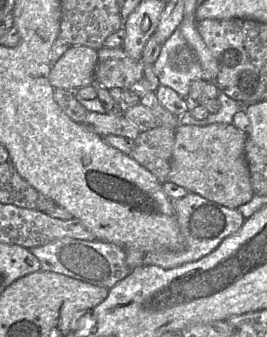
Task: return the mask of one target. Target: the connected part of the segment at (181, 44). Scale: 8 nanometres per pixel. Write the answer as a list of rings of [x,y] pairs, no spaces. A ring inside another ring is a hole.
[[[179,29],[162,44],[159,57],[152,67],[160,85],[173,89],[185,100],[193,81],[211,81]]]

